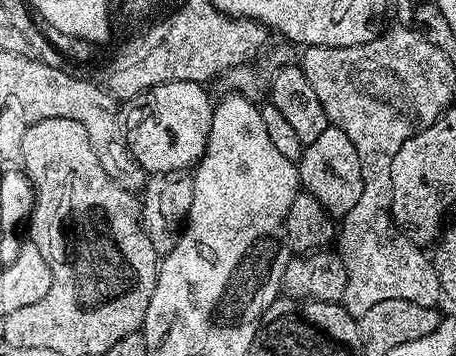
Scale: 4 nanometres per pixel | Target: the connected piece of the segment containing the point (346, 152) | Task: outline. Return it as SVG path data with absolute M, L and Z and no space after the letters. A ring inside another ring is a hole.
M333 126L326 128L316 142L303 147L297 166L301 187L314 195L328 215L344 217L352 206L356 206L356 202L360 202L360 194L364 190L360 154L356 154L356 146L352 146L352 138L348 138L344 130Z

